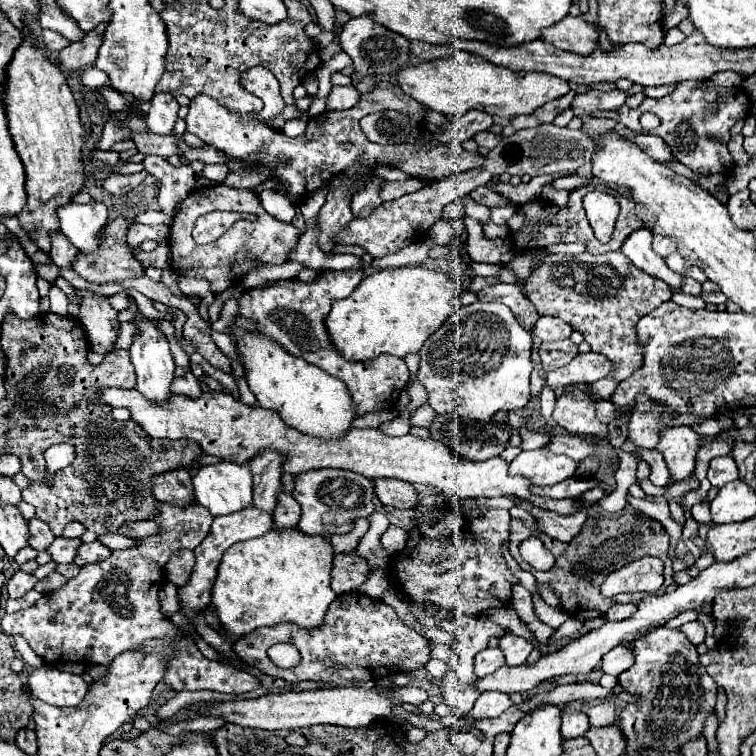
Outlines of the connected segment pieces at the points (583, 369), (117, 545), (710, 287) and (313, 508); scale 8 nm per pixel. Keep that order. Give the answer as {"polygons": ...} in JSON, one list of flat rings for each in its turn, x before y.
{"polygons":[[[586,352,586,354,578,354,570,364,548,372,546,376,546,384,556,390,556,388,564,388,566,384,592,384,598,382,600,378,606,378,612,372,612,364,608,364,608,358,604,358,602,354,596,352]],[[119,532,100,535,97,539,111,550,127,549,137,545,134,539,126,537]],[[706,280,704,284,702,284,704,288,702,288,702,300,704,302,708,302,708,304,716,304,716,306,720,306,720,304,724,304,728,298,724,296,724,292,714,284,714,282,710,282,710,280]],[[328,468,328,470,310,470,306,474,298,474,296,488,292,492,296,502,302,506,298,528,304,534,320,534,326,538,332,534,348,534,354,528,354,518,370,516,374,512,372,494,374,494,372,480,356,472]]]}

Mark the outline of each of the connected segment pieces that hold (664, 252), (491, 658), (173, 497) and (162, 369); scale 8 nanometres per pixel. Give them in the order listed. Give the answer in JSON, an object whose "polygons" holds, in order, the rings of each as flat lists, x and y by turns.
{"polygons":[[[656,234,656,236,654,236,654,242,652,242,652,250,656,250,656,254,660,254,662,258,666,258,670,252,676,250,676,244,672,242,672,238]],[[484,648,480,654,476,654,476,674,480,678,496,672,500,666,504,666,504,654,500,648]],[[172,470,160,476,154,476,154,496,160,502,176,504,176,506,188,506,194,502,194,488,192,488,192,476,188,470]],[[138,316,136,322,138,322,138,332,136,332,136,338,130,346,130,360,132,360,132,364,136,368,136,376,138,376,136,390,140,394,144,394,144,398,148,398,150,402,156,402,158,406,162,406,164,402,168,402,168,398,172,394,170,384,174,380,176,364,174,364,172,352,168,348,166,336,150,320,146,320,144,316]]]}

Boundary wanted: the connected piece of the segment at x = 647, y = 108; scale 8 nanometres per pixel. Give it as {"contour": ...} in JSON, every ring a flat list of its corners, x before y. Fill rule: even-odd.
{"contour":[[712,80,704,82,678,82,674,92,662,98,644,98,642,104,636,110,630,110,628,106,622,106,620,110,594,112,597,118,614,118,617,123,624,124,626,128,640,128,638,118,644,112,654,112,662,124,654,130,656,136,664,138,674,156,684,162,690,170,698,174,732,174,734,164,732,156,728,152,728,140,730,140,730,128,738,122,744,120,750,114,750,98,744,94,742,86,732,86,732,88,722,88,716,86],[718,102,718,114,706,112,706,104]]}

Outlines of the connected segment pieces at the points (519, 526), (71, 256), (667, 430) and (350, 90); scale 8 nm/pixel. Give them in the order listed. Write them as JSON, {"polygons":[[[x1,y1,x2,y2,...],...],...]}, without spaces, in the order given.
{"polygons":[[[622,512,622,514,590,520,582,526,580,534,568,544,560,542,556,538,550,538,536,526,530,526,518,518,512,518,512,538,510,538,512,556,518,556,518,542,522,542,528,536,538,536,542,540,542,544,554,554,554,558,556,558,554,568,560,568,560,570,558,570,558,578,552,582,546,582,546,586,552,588,556,592,556,596,560,598,560,608,568,616,578,618,578,620,600,618,606,614,610,604,620,602,620,598,604,598,600,594,600,586,610,572,622,568,628,562,638,560,642,556,656,556,664,564,668,564,668,584,672,582,674,570,672,570,672,564,668,558,668,532,664,530,664,526,658,520,654,520,650,516,648,516,648,522,640,522,640,514,632,514,632,512]],[[62,232,52,234,52,250,50,250,50,258,54,260,54,264,58,268,68,268,72,270,72,264,78,256,78,250,66,240,66,236]],[[692,424,664,426,660,430,660,442,656,452,664,456,664,462,676,482,684,482,694,476,696,452,702,448,704,436,694,432]],[[354,86,332,88,332,92,326,100,326,108,328,110,346,110,346,108,356,106,358,100,360,100,360,92]]]}

